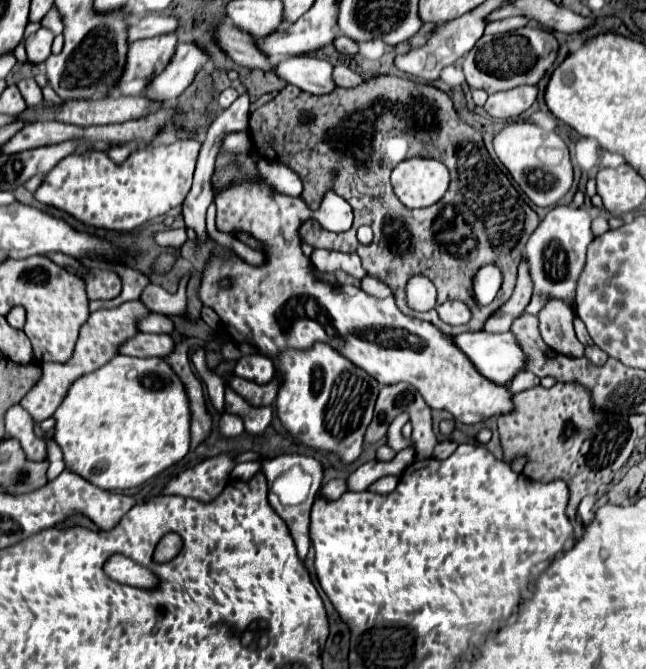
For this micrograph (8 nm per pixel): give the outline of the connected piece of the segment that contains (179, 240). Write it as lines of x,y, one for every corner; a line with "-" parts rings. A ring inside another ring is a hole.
165,229
165,231
155,231
153,233
155,243
163,245
163,247
171,247
175,251
179,251
187,239
185,229

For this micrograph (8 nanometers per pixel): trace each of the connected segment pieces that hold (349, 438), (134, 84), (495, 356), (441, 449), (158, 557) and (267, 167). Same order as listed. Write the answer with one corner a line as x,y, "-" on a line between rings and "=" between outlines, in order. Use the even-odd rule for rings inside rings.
313,345
307,351
281,353
275,361
283,373
275,407
281,425
301,445
335,453
343,463
353,463
363,447
363,435
373,417
373,405
379,393
379,383
349,365
345,357
333,353
327,345
=
165,33
131,43
121,79
107,93
107,97
115,97
117,93
141,95
147,87
147,81
153,79
157,73
161,73
161,69
169,63
175,45
177,45
175,33
=
459,333
451,335
451,341
485,379
497,385
509,383
523,369
525,357
511,333
=
439,441
437,443
437,447
435,447
435,451
433,451
433,457
435,459
447,459
453,451
457,449
457,443
455,441
=
167,533
167,535
163,535
161,537
161,541
157,543
157,547
155,547
155,553
153,553
153,559
157,561
157,563
167,563
167,561
171,561
173,557
177,557
177,553
181,551
181,545
183,541
181,541
181,537
177,535
177,533
=
257,161
257,177
261,181
265,181
265,185
269,185
269,189
273,189
275,193
281,193
281,195
297,197
303,189
297,173
289,171
283,165
277,165
275,161

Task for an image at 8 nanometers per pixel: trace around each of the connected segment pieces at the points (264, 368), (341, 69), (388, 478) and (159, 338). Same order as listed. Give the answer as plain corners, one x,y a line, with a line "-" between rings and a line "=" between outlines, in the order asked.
243,355
235,365
235,375
255,381
255,383
271,381
273,371
275,371
273,361
261,355
=
337,65
333,69
333,81
337,87
353,87
353,85
359,85
363,81
363,77
345,65
=
385,475
385,477
381,477
381,479
377,479
369,489
373,491
373,493
381,493
381,495
387,495
387,493
391,493
395,487
397,487
397,483
399,483
399,479
395,477
395,475
=
137,333
125,345
121,345
123,355
133,357
167,357
173,351
173,339
165,333

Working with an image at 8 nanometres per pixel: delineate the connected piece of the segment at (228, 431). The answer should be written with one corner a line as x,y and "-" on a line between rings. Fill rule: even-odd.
223,413
221,417
221,433
225,437
237,437
243,433
243,419
239,415
231,415
231,413

